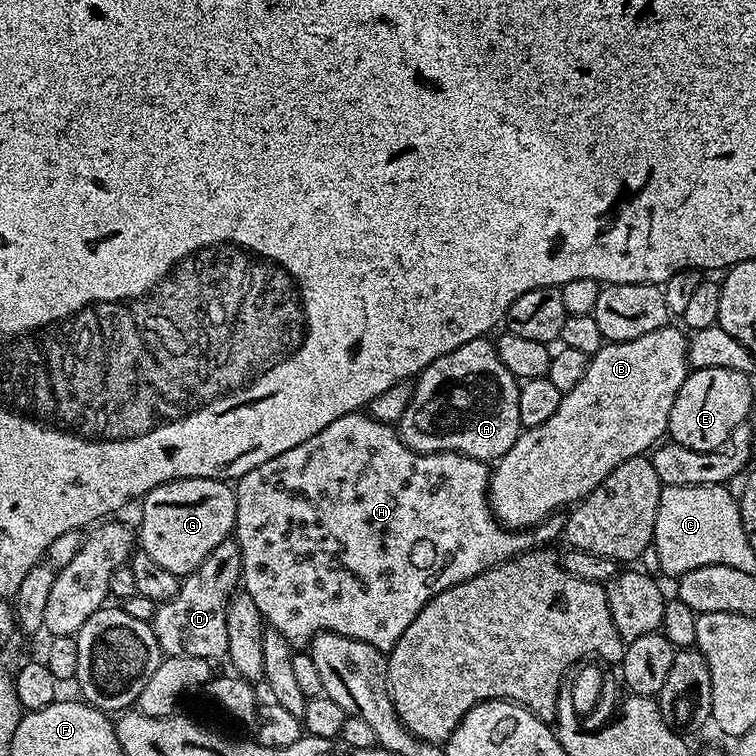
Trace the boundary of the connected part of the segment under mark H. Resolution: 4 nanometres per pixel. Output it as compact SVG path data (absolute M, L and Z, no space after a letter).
M367 411L351 412L326 426L326 430L318 430L314 438L306 438L302 446L294 446L294 450L286 450L286 454L278 454L278 458L270 458L270 462L262 462L250 474L235 481L236 494L236 527L234 539L240 543L244 574L242 588L254 598L254 606L264 616L265 625L272 627L293 646L311 645L313 636L321 632L342 634L346 638L354 638L358 642L366 642L387 653L396 645L398 638L406 634L406 626L418 618L418 614L442 590L450 590L486 570L499 564L505 564L515 556L531 552L537 548L551 545L551 540L560 540L565 517L553 514L543 524L535 525L531 530L509 530L503 527L492 513L492 505L488 503L488 481L490 468L485 461L475 460L459 452L416 452L404 444L399 431L391 424L378 422Z

